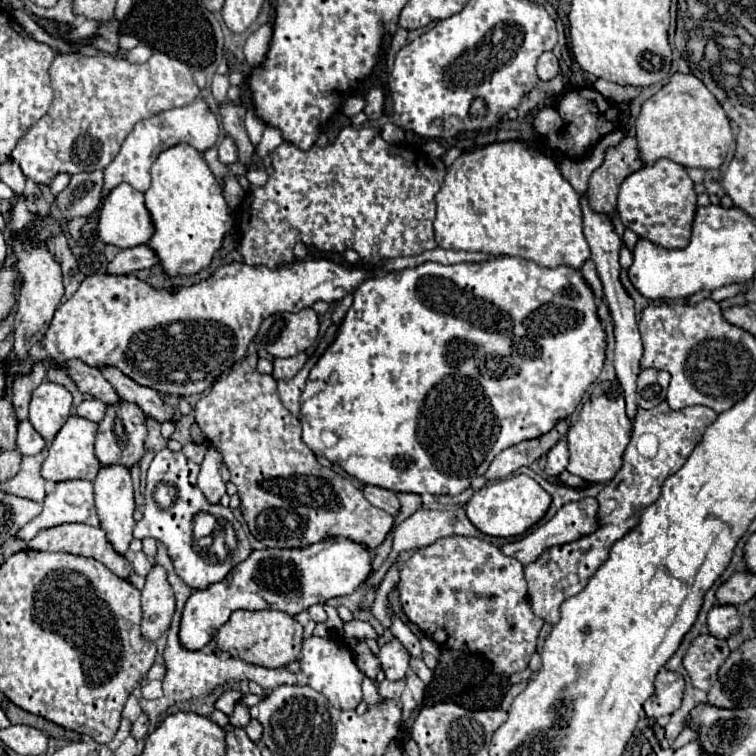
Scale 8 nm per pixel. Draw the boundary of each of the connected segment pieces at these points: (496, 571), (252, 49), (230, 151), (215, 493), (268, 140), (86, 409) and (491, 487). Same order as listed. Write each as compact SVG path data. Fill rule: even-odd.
M450 536L416 550L400 570L398 594L404 614L426 634L426 638L436 642L440 648L482 654L492 664L494 674L510 676L526 670L530 656L536 652L536 638L544 622L530 608L522 564L516 558L504 556L498 546L486 540Z
M262 24L258 30L254 30L244 44L244 62L250 66L256 66L264 60L266 52L268 52L268 42L270 42L270 34L272 34L272 26L270 24Z
M226 136L226 138L218 144L218 160L228 166L228 164L234 164L236 158L238 158L238 150L236 150L236 146L234 146L234 140Z
M206 442L206 456L200 464L198 474L198 488L206 496L210 504L218 504L220 498L226 494L226 482L230 480L228 468L222 462L220 452L212 442Z
M268 126L268 128L264 130L262 140L256 144L256 154L258 154L260 158L264 158L264 156L268 156L276 146L280 146L282 142L284 142L284 138L282 138L280 130L276 130L276 128Z
M90 398L90 400L84 400L84 402L78 406L76 414L82 416L82 418L88 418L88 420L92 420L92 422L100 422L100 420L104 418L104 414L106 414L106 408L108 408L108 406L106 406L102 400Z
M512 474L506 480L488 484L474 492L474 496L466 504L466 514L470 522L488 536L520 536L528 528L532 528L538 520L544 518L548 512L548 506L552 502L552 496L530 476L526 474Z

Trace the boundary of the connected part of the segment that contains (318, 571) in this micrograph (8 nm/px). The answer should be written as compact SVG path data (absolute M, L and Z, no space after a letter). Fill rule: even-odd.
M326 538L294 550L252 550L252 554L222 582L212 584L206 590L192 592L182 612L178 638L186 650L202 650L234 610L268 608L296 616L314 604L324 604L330 598L352 594L372 574L372 554L374 552L368 546L350 538Z

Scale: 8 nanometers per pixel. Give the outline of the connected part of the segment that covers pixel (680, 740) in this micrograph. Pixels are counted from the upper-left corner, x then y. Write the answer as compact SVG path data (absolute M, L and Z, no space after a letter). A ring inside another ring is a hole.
M684 728L684 730L678 734L678 738L670 744L670 748L672 748L672 750L678 750L680 746L684 746L684 744L692 742L692 740L696 738L696 734L698 734L698 732L696 732L694 728Z

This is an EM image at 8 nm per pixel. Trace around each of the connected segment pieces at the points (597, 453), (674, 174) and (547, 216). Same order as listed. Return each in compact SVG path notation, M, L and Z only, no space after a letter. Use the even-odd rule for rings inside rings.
M616 380L598 384L590 396L588 402L584 402L578 420L568 430L568 448L570 448L570 464L568 472L580 476L586 482L608 482L614 478L614 474L622 466L624 450L630 442L630 430L632 422L626 416L624 406L624 394Z
M660 158L650 166L642 166L620 184L616 208L624 226L634 230L640 238L648 238L664 248L684 248L690 240L696 212L696 192L692 186L684 166Z
M511 140L494 142L480 150L462 154L448 168L436 204L438 214L434 220L434 232L440 248L520 256L534 260L544 268L564 264L578 270L590 258L590 248L582 234L580 196L562 176L556 158L534 146Z

